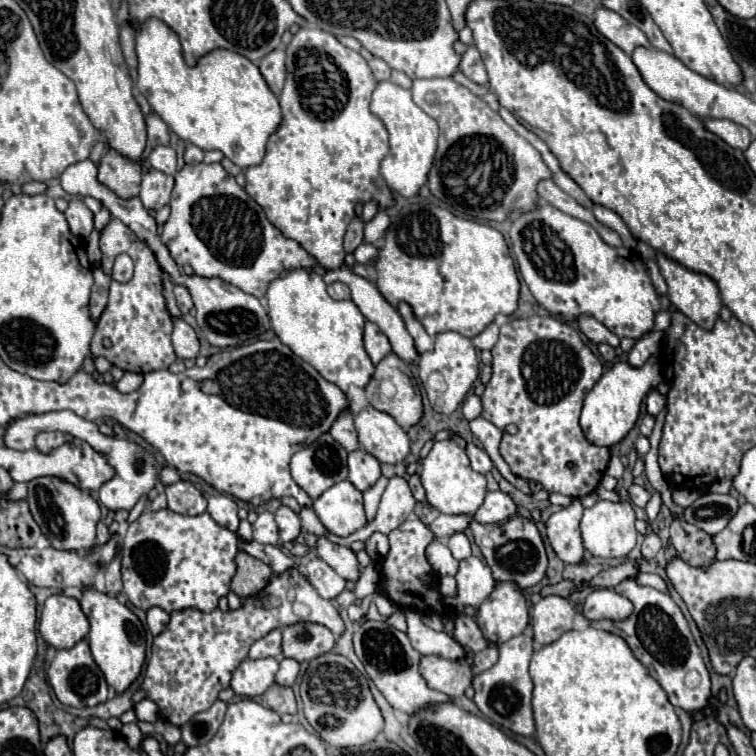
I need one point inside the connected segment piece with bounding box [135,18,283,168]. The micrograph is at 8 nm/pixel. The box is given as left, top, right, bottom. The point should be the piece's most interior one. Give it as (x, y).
(224, 103)

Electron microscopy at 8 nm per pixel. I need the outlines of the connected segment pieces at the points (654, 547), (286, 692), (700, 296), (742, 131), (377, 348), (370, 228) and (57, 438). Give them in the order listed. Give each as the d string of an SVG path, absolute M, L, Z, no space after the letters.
M647 534L645 536L645 540L643 540L643 548L641 548L641 552L643 552L643 556L645 558L653 558L659 550L661 550L661 540L659 540L659 536L657 534Z
M273 684L269 690L265 690L259 698L255 698L261 706L265 708L271 708L279 714L283 712L289 712L289 714L295 714L297 712L297 704L295 704L295 694L291 688L287 686L279 686L279 684Z
M663 254L657 256L657 262L669 286L667 294L673 306L695 324L701 324L701 328L713 328L723 306L715 282L703 274L683 268Z
M705 120L705 128L709 128L713 134L717 134L719 138L723 138L729 146L733 148L739 148L739 150L747 150L749 144L751 144L751 132L741 126L741 124L735 124L731 120Z
M367 322L363 338L365 338L365 350L367 350L369 358L373 360L373 364L379 364L391 352L391 344L389 344L387 336L377 328L377 324Z
M377 212L377 216L365 224L365 236L363 236L363 240L367 244L377 244L379 238L383 238L387 226L389 226L389 216L385 212Z
M39 432L35 440L37 440L37 448L41 452L49 452L65 442L65 434L63 432Z

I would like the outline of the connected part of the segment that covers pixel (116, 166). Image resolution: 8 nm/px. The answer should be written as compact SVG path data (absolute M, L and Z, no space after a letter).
M109 150L109 154L99 162L99 180L117 196L129 198L133 192L137 194L140 191L142 170L131 160L125 160L117 152Z

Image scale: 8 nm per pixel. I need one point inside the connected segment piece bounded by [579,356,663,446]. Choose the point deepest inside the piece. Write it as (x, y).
(612, 407)

